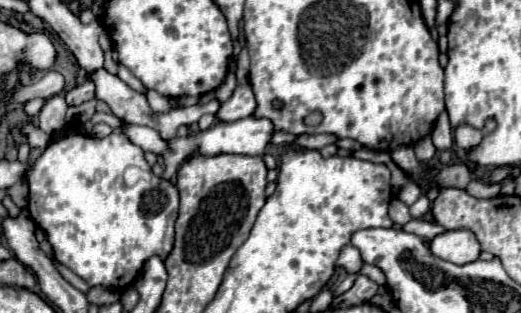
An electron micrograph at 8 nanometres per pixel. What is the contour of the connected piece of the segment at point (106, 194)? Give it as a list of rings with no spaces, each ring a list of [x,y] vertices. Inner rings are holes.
[[[72,126],[62,140],[54,140],[42,156],[36,160],[34,168],[26,174],[30,196],[28,196],[28,210],[32,220],[46,232],[54,256],[66,268],[76,272],[88,286],[104,286],[116,292],[128,290],[138,274],[142,272],[144,264],[152,256],[160,256],[162,260],[168,258],[174,246],[174,222],[178,218],[178,188],[152,174],[144,154],[134,144],[114,144],[110,146],[108,164],[100,164],[98,170],[98,142],[92,136],[84,136]],[[128,168],[140,168],[150,174],[148,180],[140,182],[126,182],[124,172]]]

